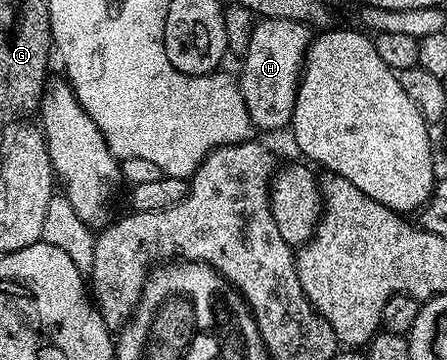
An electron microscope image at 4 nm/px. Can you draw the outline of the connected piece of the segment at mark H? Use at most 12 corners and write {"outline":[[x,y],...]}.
{"outline":[[260,19],[238,71],[253,128],[291,124],[313,32]]}

